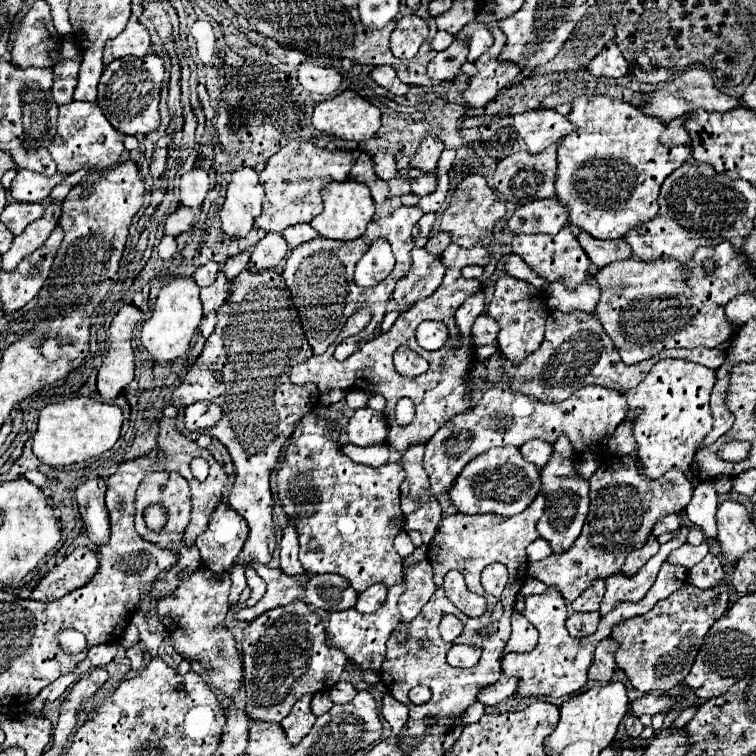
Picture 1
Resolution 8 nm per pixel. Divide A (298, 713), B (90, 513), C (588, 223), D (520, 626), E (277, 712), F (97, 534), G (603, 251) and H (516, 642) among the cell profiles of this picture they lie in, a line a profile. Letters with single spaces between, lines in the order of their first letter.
A
B F
C
D H
E
G

